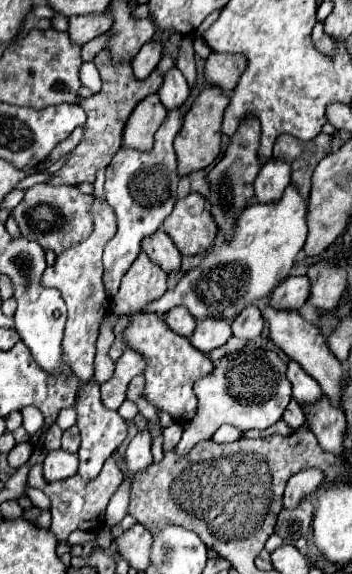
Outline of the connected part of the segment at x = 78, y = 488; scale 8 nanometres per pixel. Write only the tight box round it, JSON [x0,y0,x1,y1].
[29,457,123,541]

